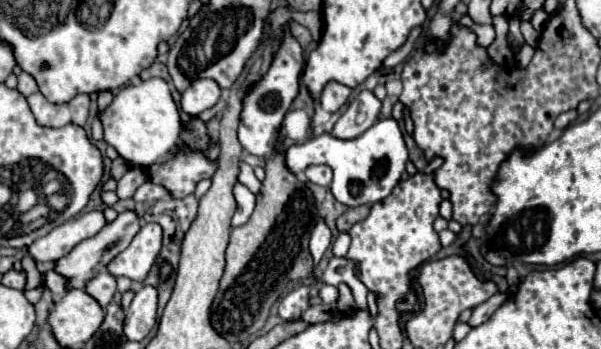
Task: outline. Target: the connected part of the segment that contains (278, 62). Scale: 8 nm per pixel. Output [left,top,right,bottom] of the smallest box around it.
[238,26,304,156]

